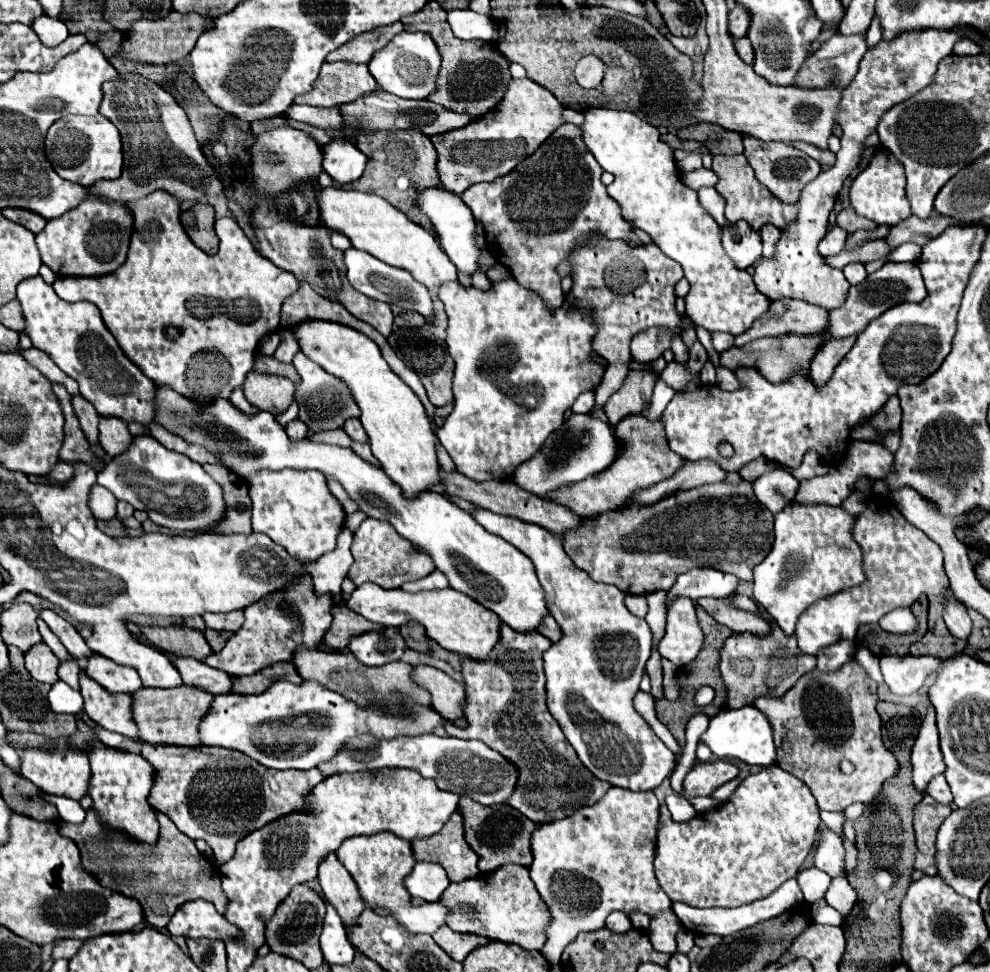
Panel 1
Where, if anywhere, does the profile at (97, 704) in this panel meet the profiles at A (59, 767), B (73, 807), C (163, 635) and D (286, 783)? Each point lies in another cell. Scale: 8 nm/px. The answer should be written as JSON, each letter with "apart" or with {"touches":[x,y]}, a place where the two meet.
{"A":"apart","B":"apart","C":"apart","D":{"touches":[106,728]}}

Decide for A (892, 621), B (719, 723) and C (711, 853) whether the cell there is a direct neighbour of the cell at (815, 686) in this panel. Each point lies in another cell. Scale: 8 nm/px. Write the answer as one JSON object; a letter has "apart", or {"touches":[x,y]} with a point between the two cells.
{"A":"apart","B":{"touches":[771,730]},"C":{"touches":[802,781]}}

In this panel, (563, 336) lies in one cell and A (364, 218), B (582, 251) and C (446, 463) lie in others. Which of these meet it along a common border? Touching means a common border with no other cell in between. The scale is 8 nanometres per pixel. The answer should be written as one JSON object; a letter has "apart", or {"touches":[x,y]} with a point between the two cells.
{"A":{"touches":[446,283]},"B":{"touches":[590,317]},"C":{"touches":[447,451]}}

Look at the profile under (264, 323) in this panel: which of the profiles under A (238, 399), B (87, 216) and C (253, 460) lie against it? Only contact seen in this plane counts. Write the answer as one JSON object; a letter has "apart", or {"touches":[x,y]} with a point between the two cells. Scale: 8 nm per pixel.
{"A":{"touches":[233,391]},"B":{"touches":[125,257]},"C":{"touches":[190,397]}}

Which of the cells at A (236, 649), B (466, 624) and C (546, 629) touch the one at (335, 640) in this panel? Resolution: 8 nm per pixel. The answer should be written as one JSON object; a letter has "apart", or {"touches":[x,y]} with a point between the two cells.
{"A":{"touches":[330,626]},"B":{"touches":[364,616]},"C":"apart"}

